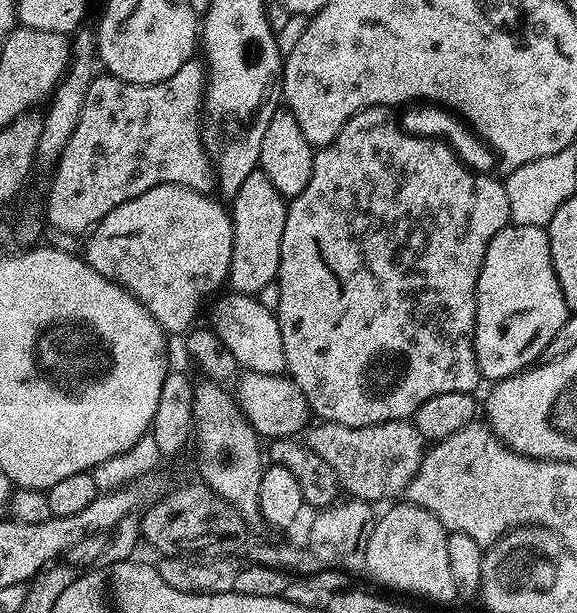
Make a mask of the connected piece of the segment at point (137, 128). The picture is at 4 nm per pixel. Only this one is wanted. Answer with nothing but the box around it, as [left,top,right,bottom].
[44,60,217,234]

